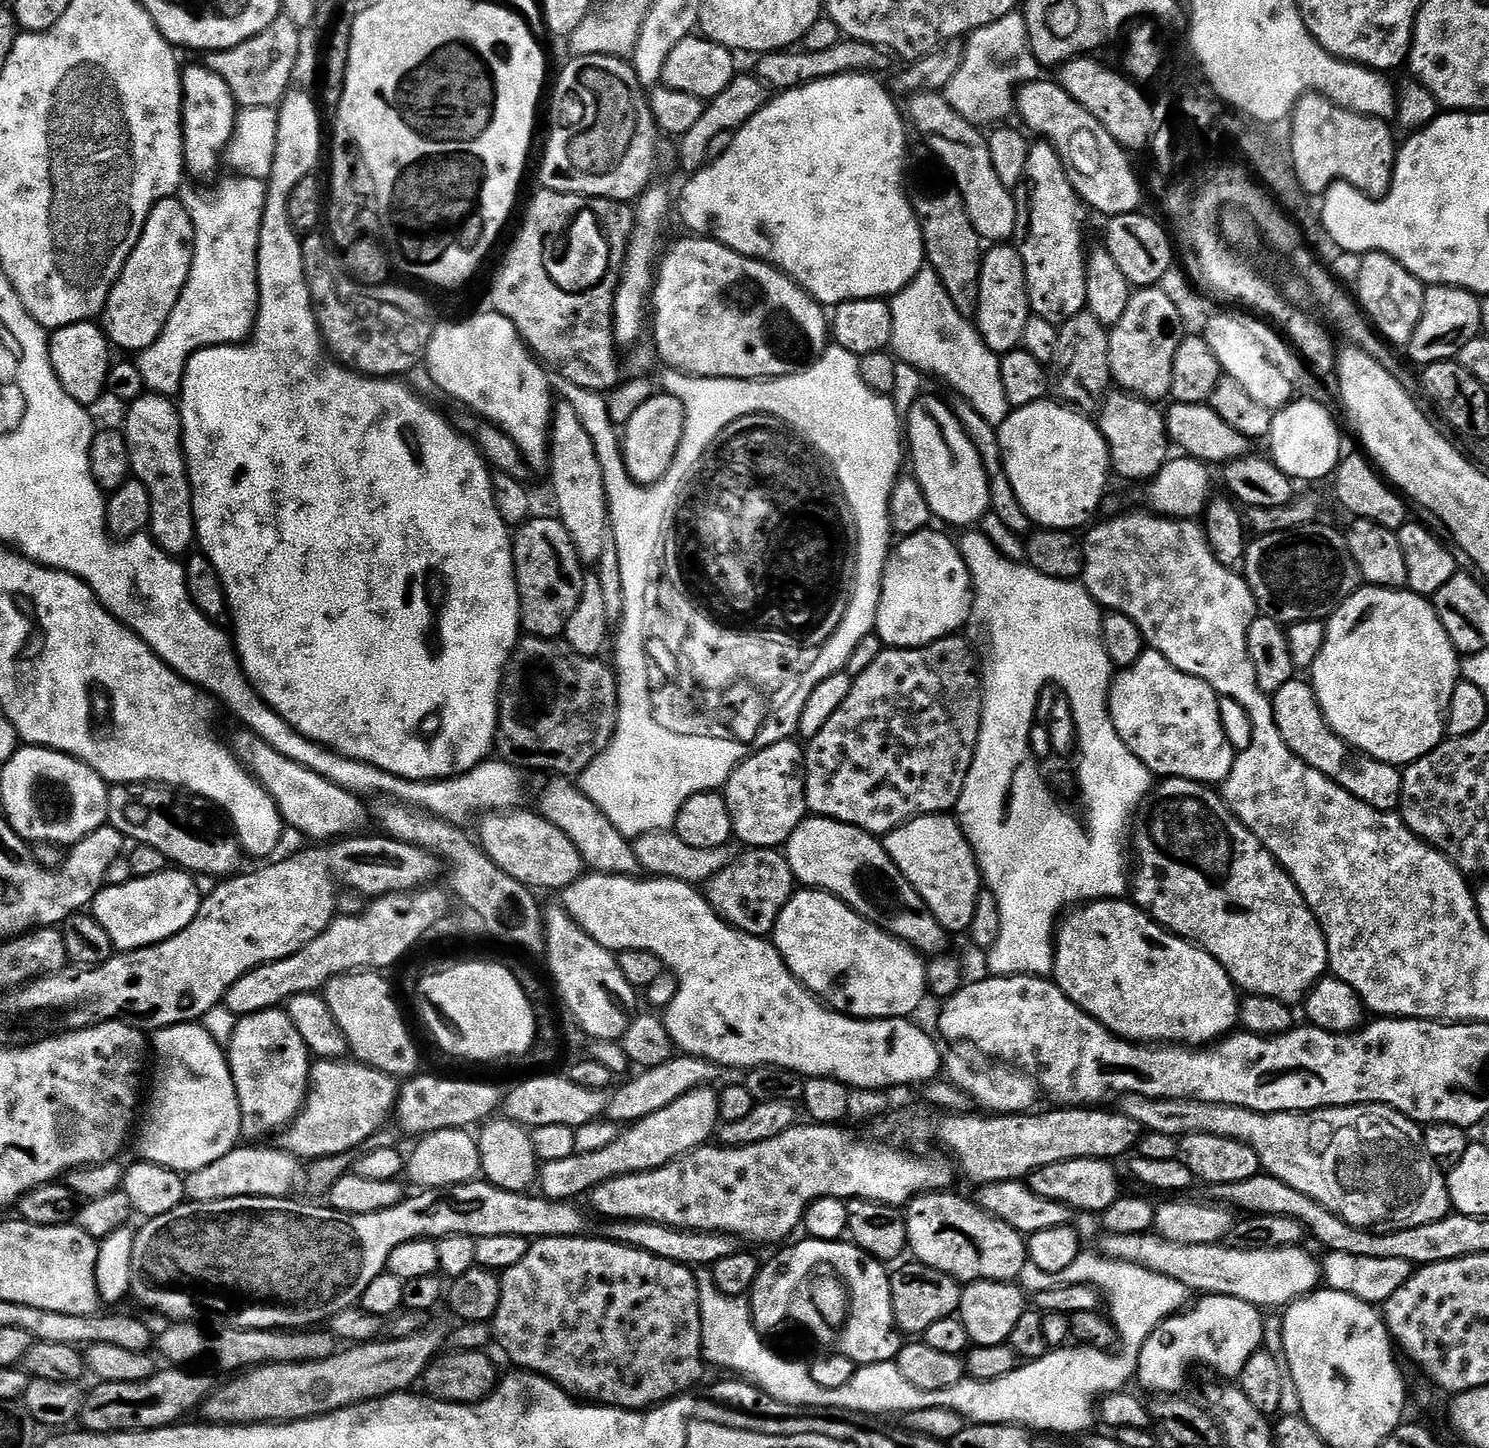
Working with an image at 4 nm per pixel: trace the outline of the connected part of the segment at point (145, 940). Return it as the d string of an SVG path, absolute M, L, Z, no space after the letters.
M169 870L154 878L133 878L122 886L105 886L90 905L90 915L110 934L117 953L132 952L162 942L190 926L200 909L202 891L189 873Z

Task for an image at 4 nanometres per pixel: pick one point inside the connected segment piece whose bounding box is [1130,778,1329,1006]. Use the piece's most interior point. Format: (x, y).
(1201, 874)

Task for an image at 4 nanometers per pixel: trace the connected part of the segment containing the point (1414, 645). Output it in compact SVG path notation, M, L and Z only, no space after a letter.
M1360 586L1352 595L1344 597L1335 612L1327 617L1322 648L1318 650L1318 656L1314 658L1310 669L1310 683L1330 730L1334 730L1334 734L1338 734L1338 738L1342 738L1350 747L1370 758L1381 760L1387 764L1407 766L1413 764L1418 758L1430 754L1445 739L1446 713L1450 698L1454 694L1454 686L1458 683L1461 672L1461 657L1458 655L1456 647L1450 642L1450 634L1446 634L1431 599L1422 597L1411 590Z

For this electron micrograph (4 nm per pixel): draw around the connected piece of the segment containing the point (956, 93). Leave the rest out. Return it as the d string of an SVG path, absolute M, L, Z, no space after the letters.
M1017 10L998 18L998 22L990 22L990 26L982 26L974 30L967 37L964 44L964 57L958 66L958 74L950 78L950 82L943 90L944 101L951 106L966 122L977 126L984 124L999 125L1008 115L1013 115L1016 107L1017 91L1029 84L1032 80L1041 79L1042 65L1032 53L1032 47L1028 41L1028 31L1024 21L1023 11Z

